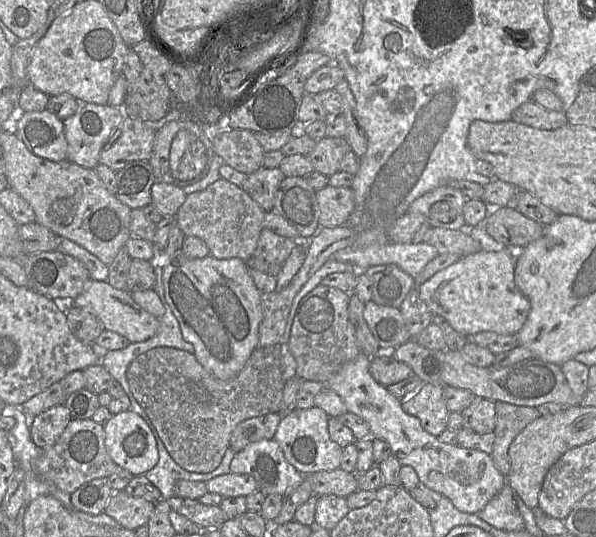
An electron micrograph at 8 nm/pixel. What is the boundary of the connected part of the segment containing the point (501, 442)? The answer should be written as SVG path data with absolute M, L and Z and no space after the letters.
M495 402L496 427L491 457L498 471L507 477L510 470L509 447L516 436L532 421L542 416L534 407Z

